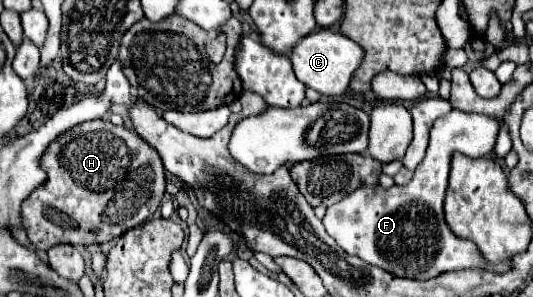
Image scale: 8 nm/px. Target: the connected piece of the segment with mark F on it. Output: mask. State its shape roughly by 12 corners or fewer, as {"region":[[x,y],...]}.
{"region":[[435,121],[407,185],[323,217],[349,255],[399,277],[485,267],[445,225],[453,151],[489,155],[501,121]]}

